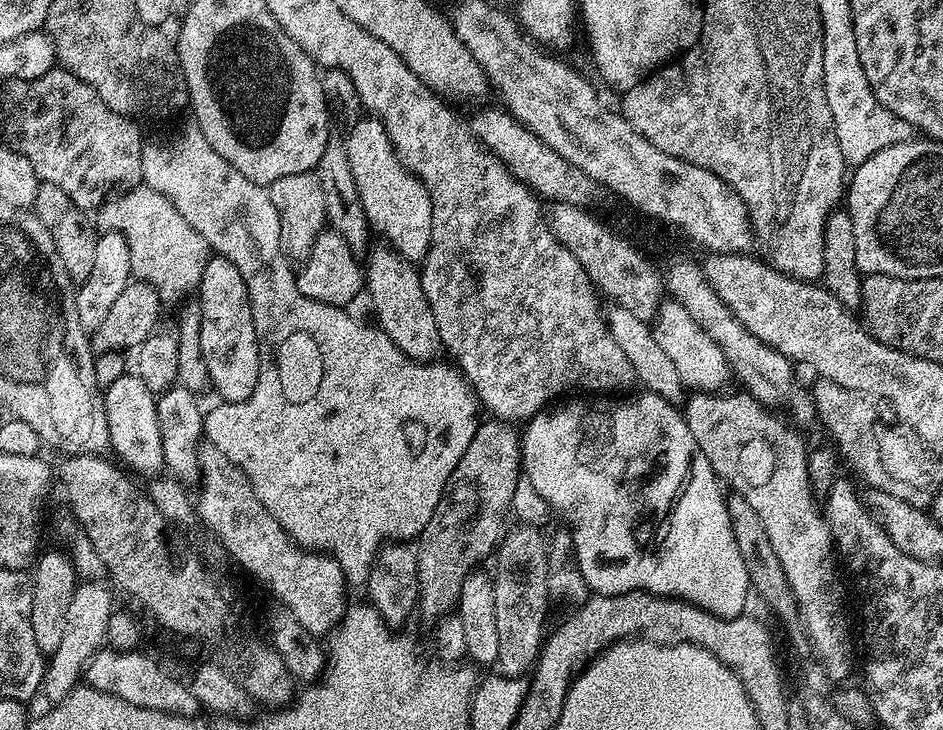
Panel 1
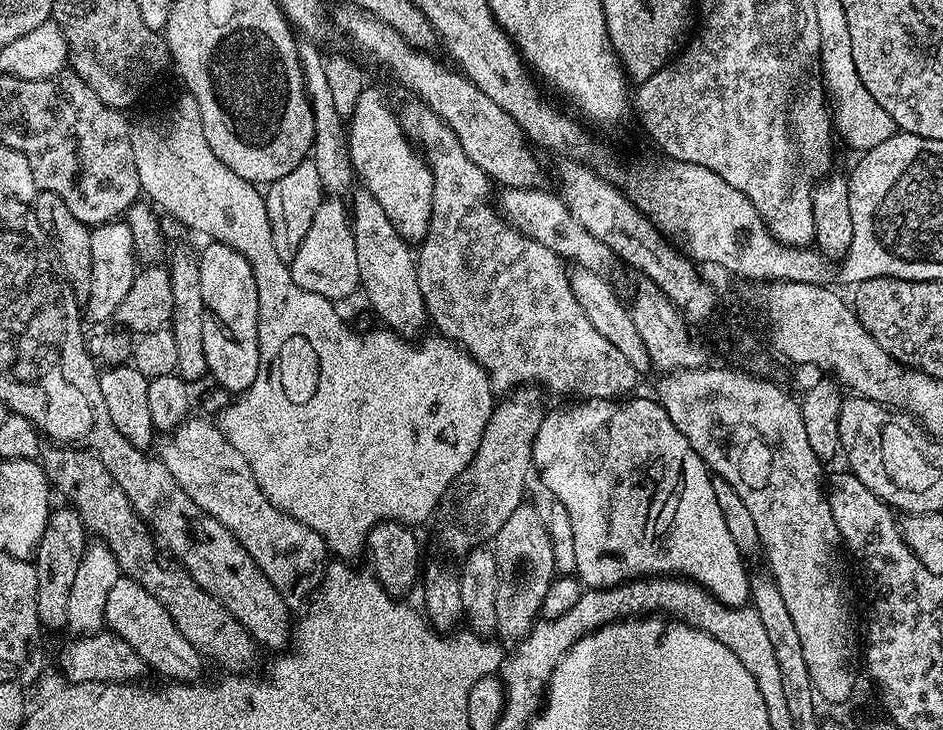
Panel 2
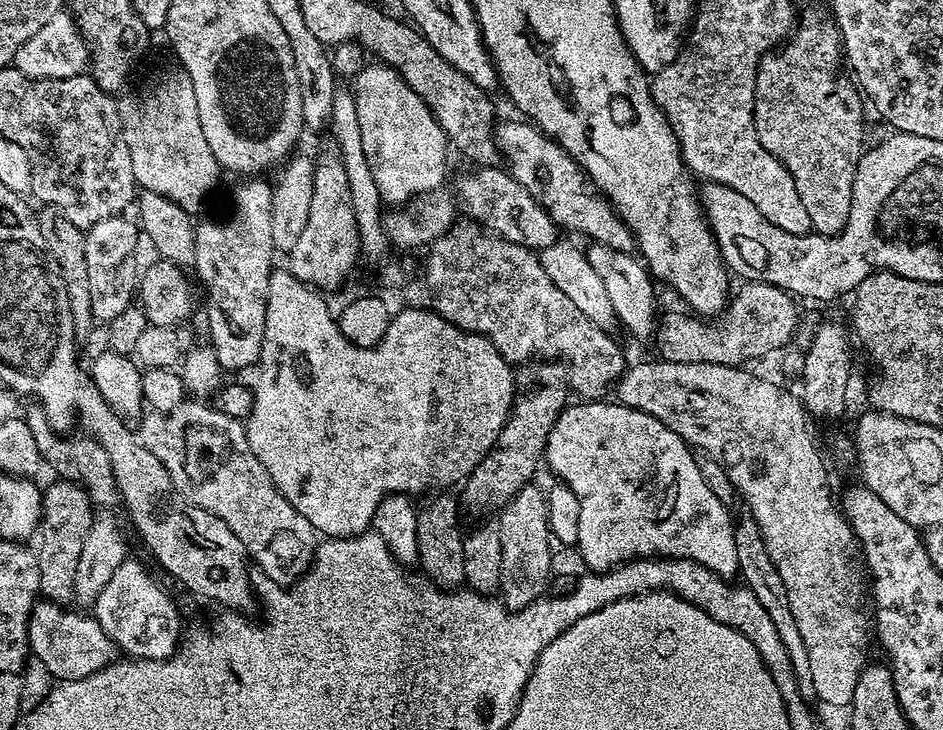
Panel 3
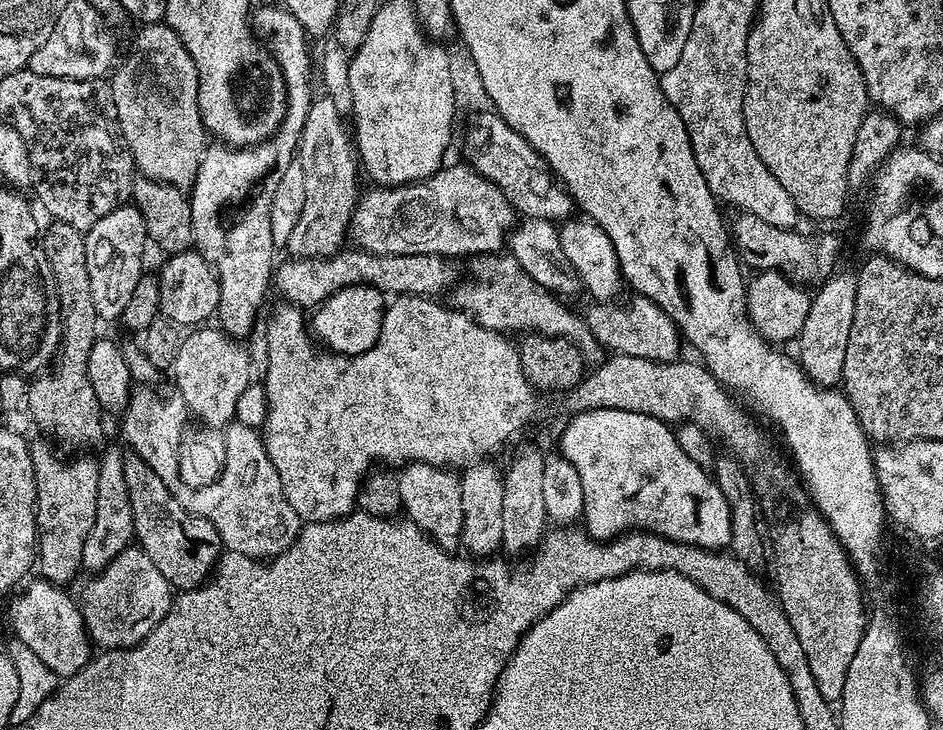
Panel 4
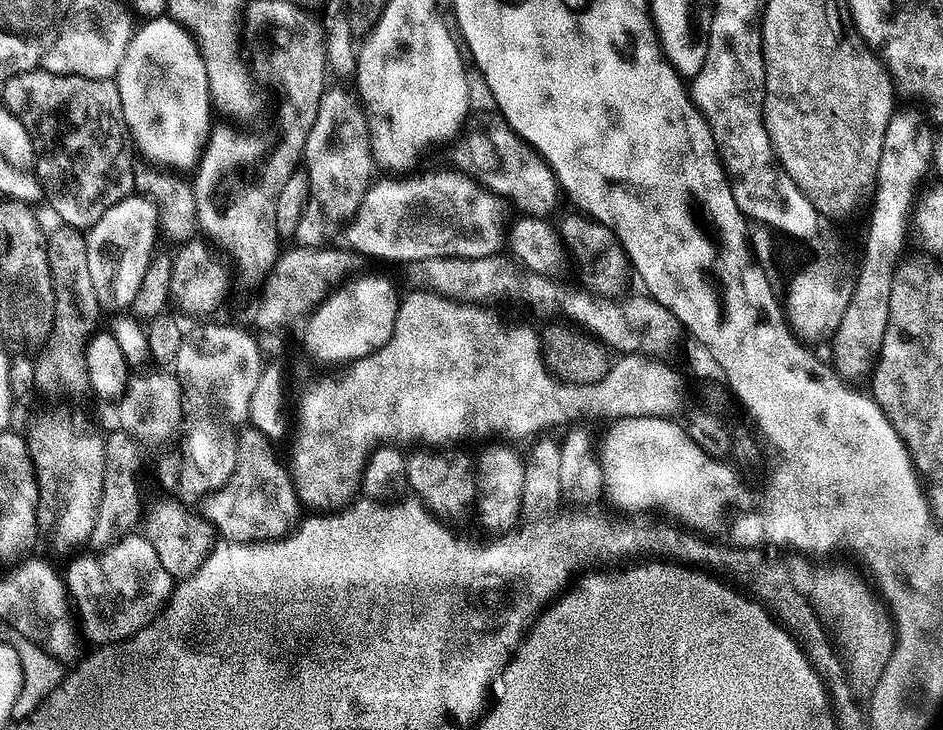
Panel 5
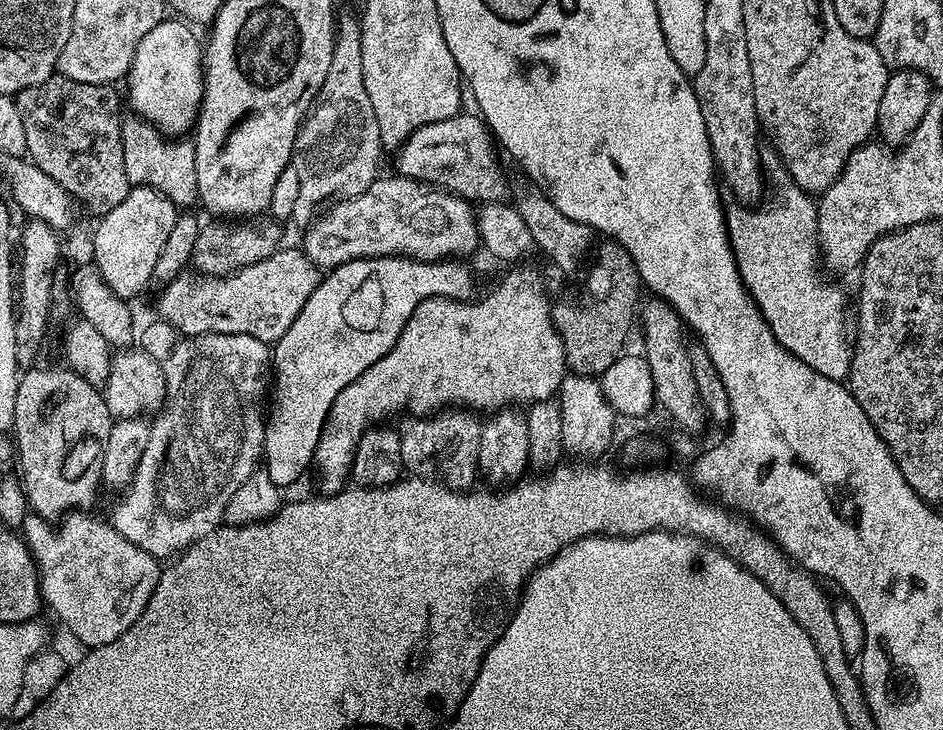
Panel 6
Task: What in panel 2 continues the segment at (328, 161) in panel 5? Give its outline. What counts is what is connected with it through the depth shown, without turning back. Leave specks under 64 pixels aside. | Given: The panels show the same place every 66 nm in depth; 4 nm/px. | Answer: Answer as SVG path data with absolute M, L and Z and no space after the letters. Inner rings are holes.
M325 198L321 202L318 214L314 214L314 222L310 222L310 234L302 238L302 246L298 246L290 258L290 267L294 282L298 282L302 290L322 294L322 298L333 302L361 287L350 212L343 199Z

